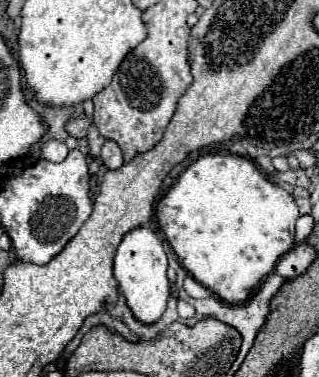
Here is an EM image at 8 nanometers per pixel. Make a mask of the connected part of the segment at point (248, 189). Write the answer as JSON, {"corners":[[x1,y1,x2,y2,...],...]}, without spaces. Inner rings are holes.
{"corners":[[204,155,156,205,156,217,180,265,220,299,242,303,294,247,294,225,300,213,292,195,264,177,252,159]]}

